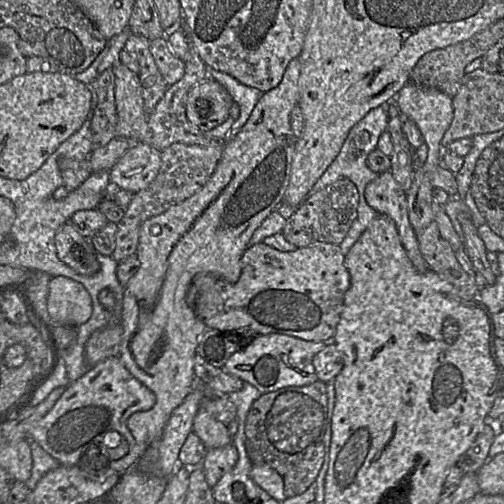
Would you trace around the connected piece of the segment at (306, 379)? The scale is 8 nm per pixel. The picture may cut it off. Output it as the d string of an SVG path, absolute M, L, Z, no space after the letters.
M284 334L257 335L248 346L234 353L223 369L255 386L261 393L285 387L309 385L318 380L313 358L325 346L325 342L307 341Z

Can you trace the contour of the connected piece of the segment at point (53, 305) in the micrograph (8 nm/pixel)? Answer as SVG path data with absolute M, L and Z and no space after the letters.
M53 276L49 282L47 310L54 323L79 326L91 317L92 298L81 283L66 276Z

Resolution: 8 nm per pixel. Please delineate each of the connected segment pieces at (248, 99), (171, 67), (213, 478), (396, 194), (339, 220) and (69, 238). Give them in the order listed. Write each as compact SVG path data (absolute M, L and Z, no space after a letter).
M209 66L206 67L206 75L225 87L239 107L239 117L234 121L228 133L228 138L232 139L247 122L262 92L257 88L243 85L232 76Z
M167 35L150 41L150 52L167 85L178 82L185 73L185 63L176 57L167 41Z
M233 444L209 449L201 463L208 485L213 488L224 474L233 469L238 458L238 450Z
M391 173L378 174L377 178L366 186L364 196L372 209L394 221L401 243L416 270L420 273L430 271L409 221L406 193Z
M341 178L307 199L287 219L282 234L297 248L319 243L340 245L357 218L359 191L348 178Z
M70 222L57 231L55 247L60 260L81 275L90 276L100 269L97 251L89 238L79 234Z

